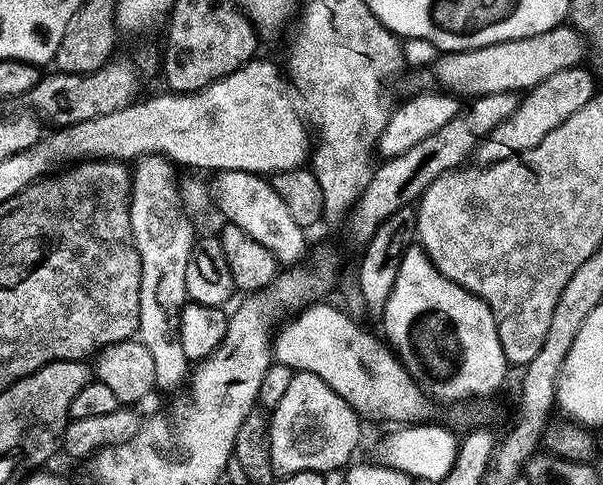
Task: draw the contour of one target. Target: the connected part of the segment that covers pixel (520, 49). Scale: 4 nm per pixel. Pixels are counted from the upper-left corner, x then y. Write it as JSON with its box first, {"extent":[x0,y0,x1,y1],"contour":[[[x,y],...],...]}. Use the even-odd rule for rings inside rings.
{"extent":[433,22,584,97],"contour":[[[564,22],[558,28],[533,34],[529,38],[506,40],[464,52],[444,52],[435,60],[433,70],[440,89],[480,97],[494,92],[526,93],[561,70],[580,67],[584,60],[583,36],[570,23]]]}

